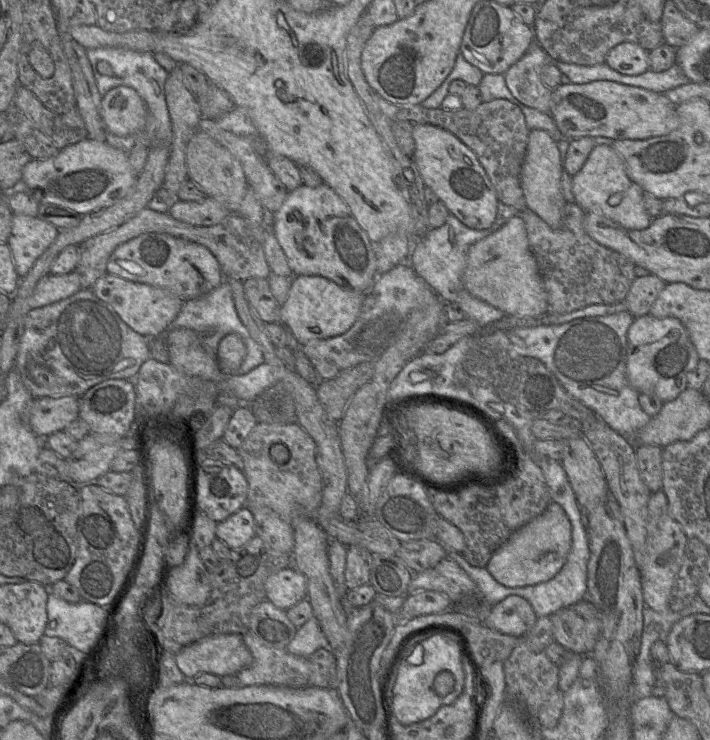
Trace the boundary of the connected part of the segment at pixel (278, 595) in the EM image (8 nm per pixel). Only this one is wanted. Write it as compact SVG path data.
M289 566L266 579L265 592L267 600L286 610L306 598L306 578L296 568Z

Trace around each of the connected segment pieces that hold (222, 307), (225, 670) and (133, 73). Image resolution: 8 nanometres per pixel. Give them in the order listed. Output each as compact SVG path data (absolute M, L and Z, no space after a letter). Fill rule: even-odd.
M226 280L211 292L196 299L185 301L176 318L169 324L166 330L160 334L162 335L162 339L166 341L167 333L176 328L190 328L194 330L201 338L206 351L210 354L214 354L215 357L220 340L227 334L237 334L246 347L246 354L237 374L246 374L264 362L261 349L253 340L237 314L232 292Z
M218 634L184 646L175 654L178 668L186 679L201 673L236 675L253 663L253 656L240 634Z
M100 47L87 49L87 55L102 96L116 86L132 87L144 100L149 112L148 122L144 130L125 136L118 136L107 131L106 142L126 153L129 153L137 143L143 143L149 149L158 145L169 146L171 149L172 121L165 97L165 83L169 73L156 61L154 54L122 47ZM99 62L107 62L111 66L112 75L101 74L98 70Z

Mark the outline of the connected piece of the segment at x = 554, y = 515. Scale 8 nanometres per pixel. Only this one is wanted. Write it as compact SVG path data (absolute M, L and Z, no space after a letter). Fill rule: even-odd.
M554 501L537 517L519 528L491 556L485 566L506 587L523 587L553 578L565 564L572 543L572 527L564 509Z

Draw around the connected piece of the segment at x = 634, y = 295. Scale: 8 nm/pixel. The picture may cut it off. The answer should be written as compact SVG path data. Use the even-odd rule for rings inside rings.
M655 275L637 277L624 300L626 311L634 318L649 314L650 309L666 282Z

